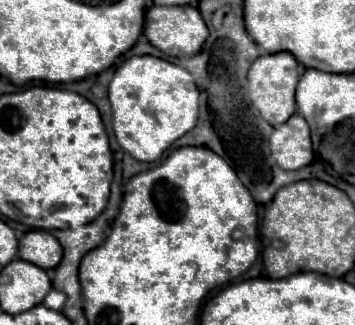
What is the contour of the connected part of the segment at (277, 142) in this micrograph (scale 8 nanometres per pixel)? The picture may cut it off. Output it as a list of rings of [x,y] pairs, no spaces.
[[[293,114],[285,124],[277,126],[269,138],[269,150],[273,154],[273,158],[277,160],[277,164],[283,170],[299,170],[307,164],[311,164],[313,160],[313,148],[311,148],[311,136],[309,136],[309,124],[305,122],[303,116]]]

